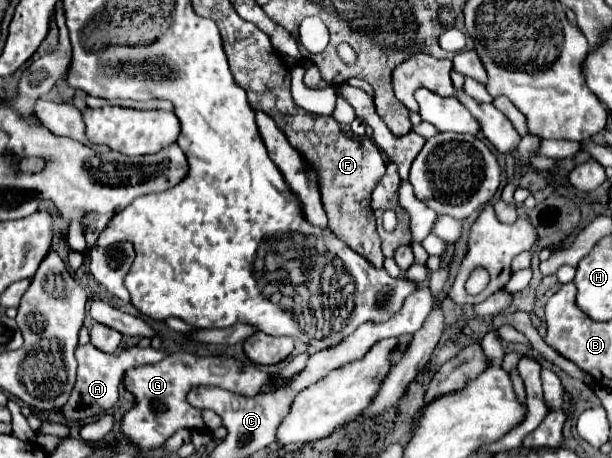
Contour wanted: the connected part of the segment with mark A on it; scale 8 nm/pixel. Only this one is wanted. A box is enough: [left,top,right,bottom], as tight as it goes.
[58,343,166,423]

